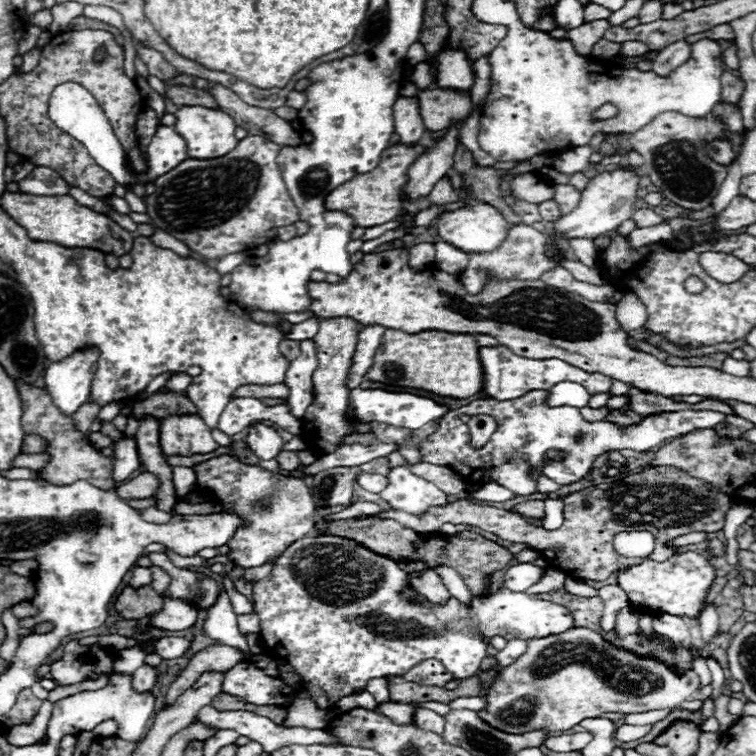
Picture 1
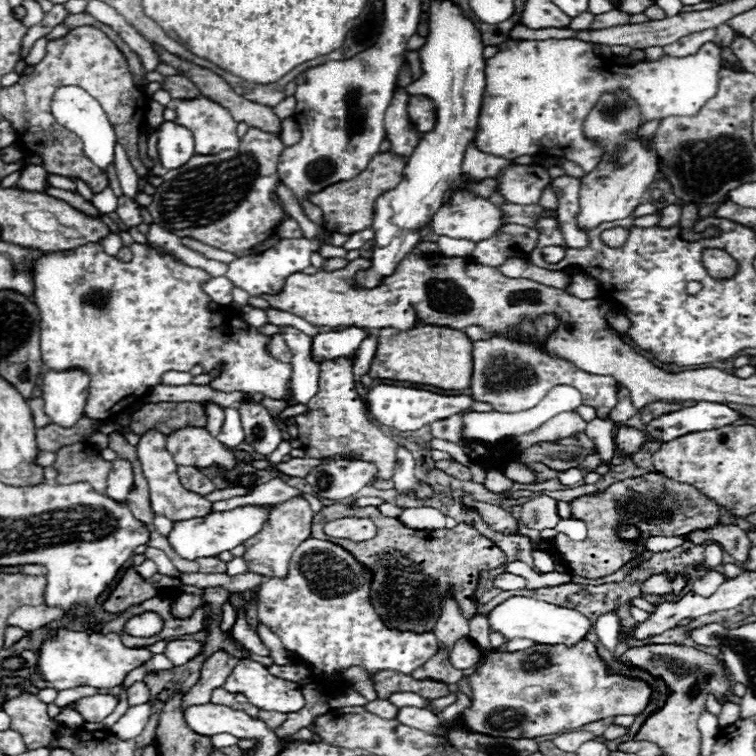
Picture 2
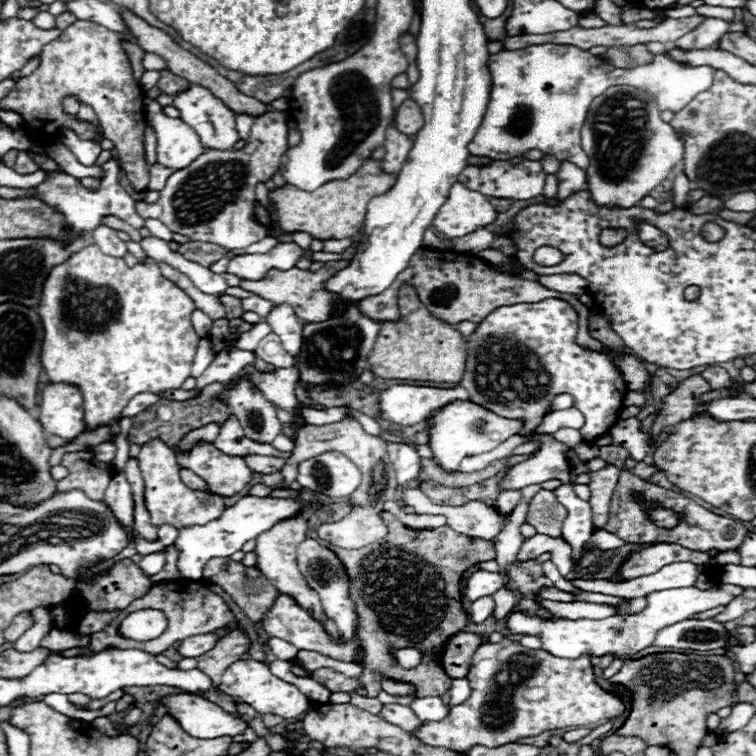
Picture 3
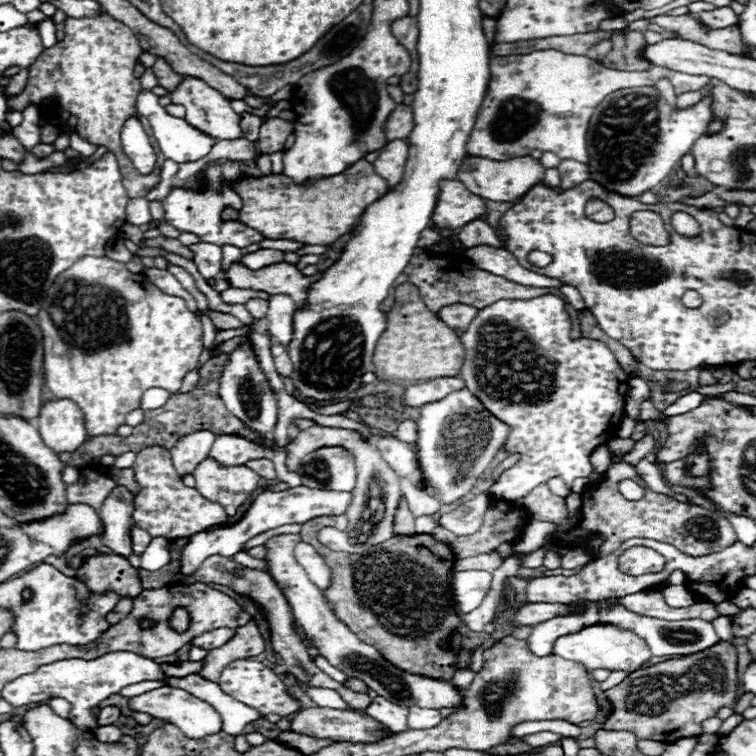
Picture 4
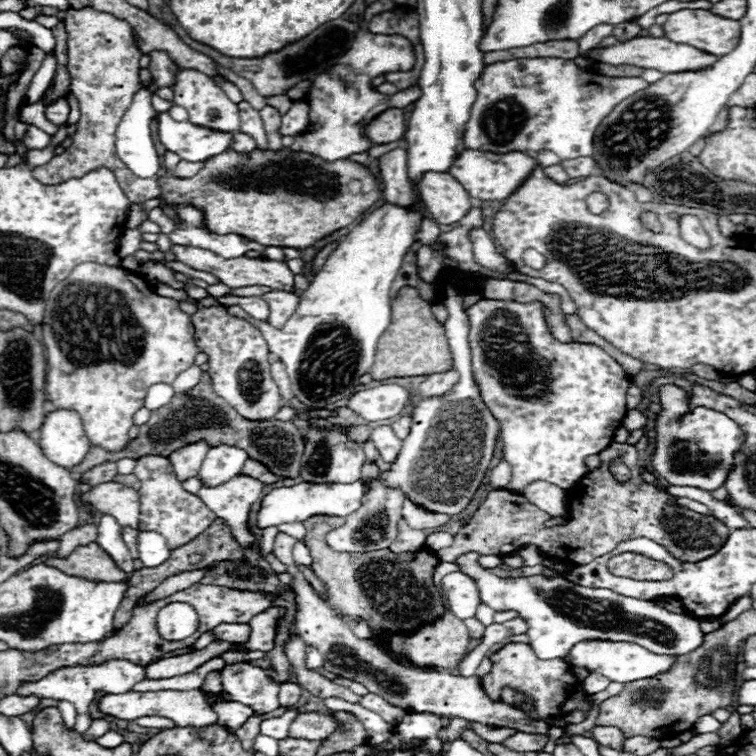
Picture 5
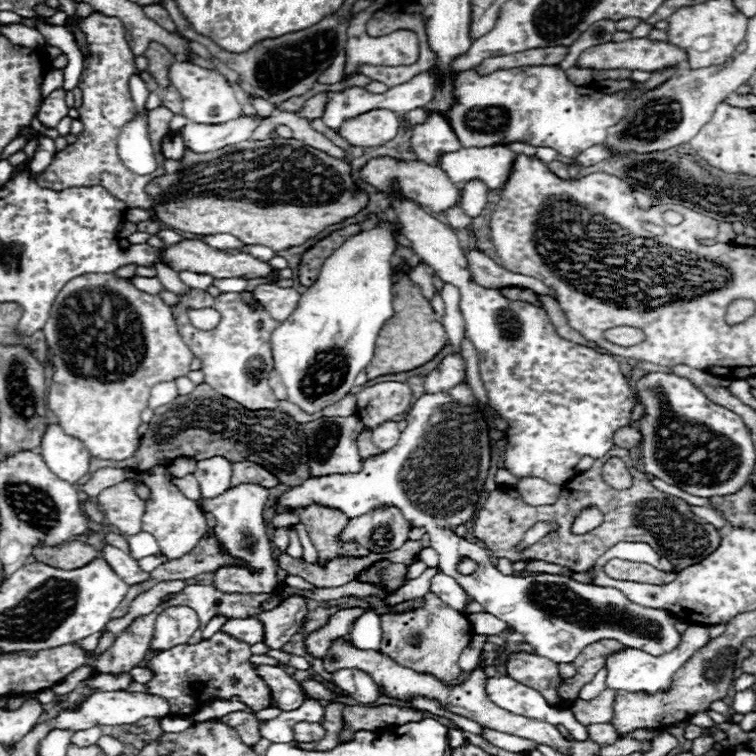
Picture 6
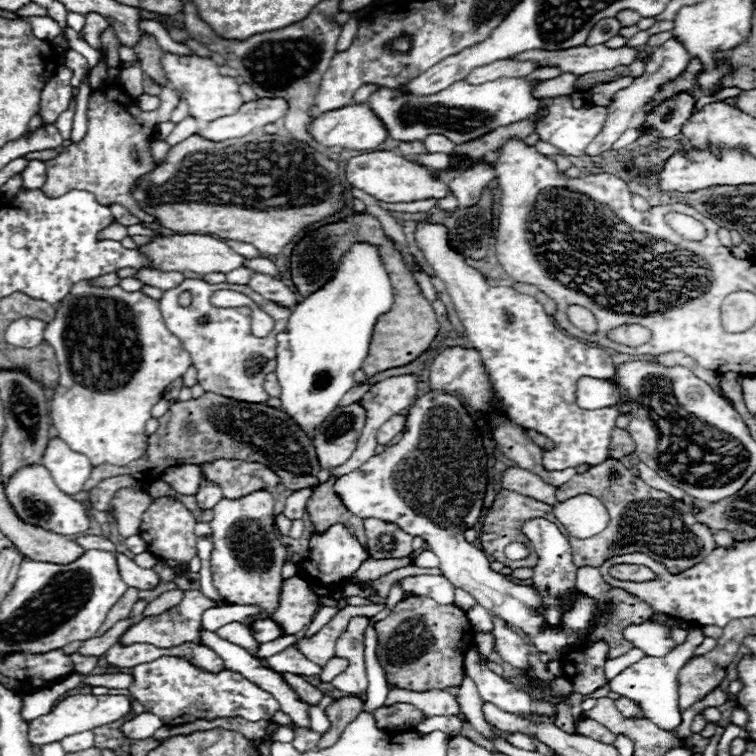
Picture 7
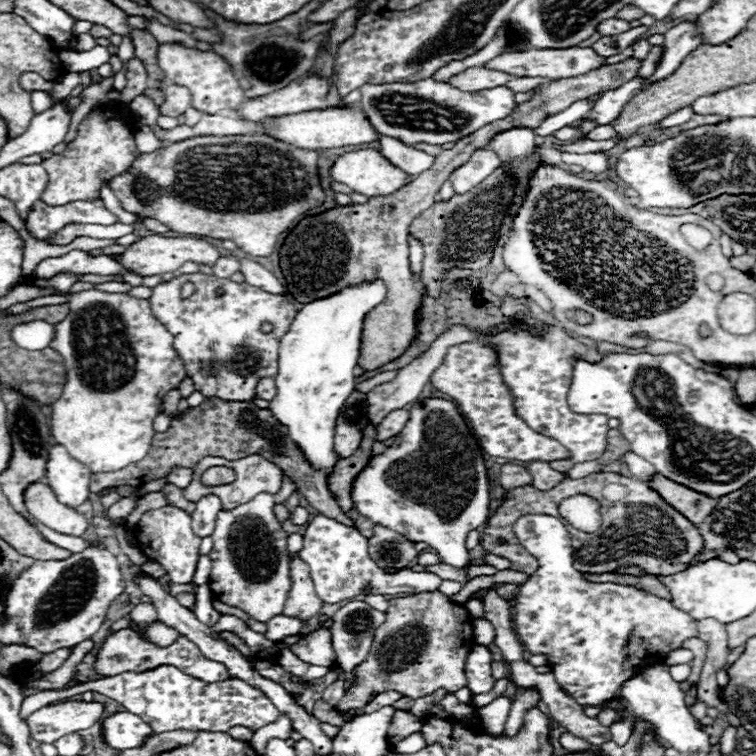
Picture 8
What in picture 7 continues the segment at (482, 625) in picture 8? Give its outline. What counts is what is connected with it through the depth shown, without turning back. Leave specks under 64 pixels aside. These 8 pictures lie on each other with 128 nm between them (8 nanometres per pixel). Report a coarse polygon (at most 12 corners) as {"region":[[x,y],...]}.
{"region":[[476,634],[480,658],[488,660],[494,652],[492,634]]}

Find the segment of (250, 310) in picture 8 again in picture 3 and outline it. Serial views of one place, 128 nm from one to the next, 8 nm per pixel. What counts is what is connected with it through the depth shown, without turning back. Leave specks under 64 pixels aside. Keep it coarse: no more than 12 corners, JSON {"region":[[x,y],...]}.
{"region":[[250,382],[226,402],[250,440],[272,444],[282,432],[276,408]]}

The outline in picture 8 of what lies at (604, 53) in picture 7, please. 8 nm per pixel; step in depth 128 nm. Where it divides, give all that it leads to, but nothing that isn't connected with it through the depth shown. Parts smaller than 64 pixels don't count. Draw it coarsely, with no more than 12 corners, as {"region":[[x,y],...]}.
{"region":[[528,48],[486,68],[512,76],[572,78],[604,66],[592,48]]}

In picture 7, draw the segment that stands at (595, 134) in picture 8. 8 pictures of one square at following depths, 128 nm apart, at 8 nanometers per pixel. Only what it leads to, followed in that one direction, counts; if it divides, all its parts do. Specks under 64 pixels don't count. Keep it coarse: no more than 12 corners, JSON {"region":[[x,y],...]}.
{"region":[[676,38],[654,48],[644,74],[616,92],[604,130],[588,146],[600,156],[636,128],[644,104],[688,68]]}

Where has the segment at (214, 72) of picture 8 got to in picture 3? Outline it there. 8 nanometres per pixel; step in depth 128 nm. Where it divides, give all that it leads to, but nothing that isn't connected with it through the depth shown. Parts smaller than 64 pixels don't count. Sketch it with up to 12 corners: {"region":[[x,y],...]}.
{"region":[[202,86],[174,96],[204,148],[240,140],[232,110]]}

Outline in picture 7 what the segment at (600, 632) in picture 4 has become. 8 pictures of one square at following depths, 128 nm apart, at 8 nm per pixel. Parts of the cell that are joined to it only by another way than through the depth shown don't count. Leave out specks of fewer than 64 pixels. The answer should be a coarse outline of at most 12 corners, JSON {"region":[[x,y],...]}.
{"region":[[700,628],[666,656],[644,656],[608,682],[644,716],[680,724],[678,672],[702,644]]}

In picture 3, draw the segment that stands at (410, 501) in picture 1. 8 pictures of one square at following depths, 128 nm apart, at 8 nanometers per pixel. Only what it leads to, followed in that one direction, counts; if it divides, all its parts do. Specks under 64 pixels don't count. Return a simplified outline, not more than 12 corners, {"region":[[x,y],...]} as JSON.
{"region":[[390,442],[398,484],[418,476],[422,458],[412,446]]}

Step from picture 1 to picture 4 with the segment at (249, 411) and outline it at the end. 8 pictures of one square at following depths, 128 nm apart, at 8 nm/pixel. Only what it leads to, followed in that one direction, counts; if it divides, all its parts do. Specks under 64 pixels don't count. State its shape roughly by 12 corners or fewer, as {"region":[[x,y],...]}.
{"region":[[238,434],[218,436],[210,454],[224,466],[268,458],[280,482],[302,484],[286,468],[284,450],[256,444]]}

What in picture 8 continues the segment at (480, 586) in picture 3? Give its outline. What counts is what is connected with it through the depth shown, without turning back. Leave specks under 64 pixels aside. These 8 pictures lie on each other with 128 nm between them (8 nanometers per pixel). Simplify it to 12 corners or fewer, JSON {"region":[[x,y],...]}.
{"region":[[316,514],[300,558],[322,602],[436,592],[432,572],[384,574],[356,528]]}

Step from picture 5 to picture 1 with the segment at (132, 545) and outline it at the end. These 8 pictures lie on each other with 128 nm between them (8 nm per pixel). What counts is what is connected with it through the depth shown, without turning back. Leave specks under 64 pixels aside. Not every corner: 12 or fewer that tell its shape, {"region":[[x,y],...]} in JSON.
{"region":[[152,552],[154,566],[172,578],[162,596],[184,598],[198,610],[212,608],[220,584],[188,568],[166,554]]}

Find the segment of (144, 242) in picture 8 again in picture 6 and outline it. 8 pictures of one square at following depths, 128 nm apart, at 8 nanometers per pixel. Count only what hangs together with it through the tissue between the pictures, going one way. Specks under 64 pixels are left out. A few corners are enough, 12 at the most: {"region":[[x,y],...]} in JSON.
{"region":[[200,240],[168,246],[176,272],[212,278],[268,278],[278,272],[244,252],[220,252]]}

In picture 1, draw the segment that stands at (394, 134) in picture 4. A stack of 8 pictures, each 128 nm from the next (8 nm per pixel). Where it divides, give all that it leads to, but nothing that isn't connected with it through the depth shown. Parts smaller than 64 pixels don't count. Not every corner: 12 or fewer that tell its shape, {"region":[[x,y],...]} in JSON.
{"region":[[468,90],[418,92],[430,132],[466,120],[474,110]]}

